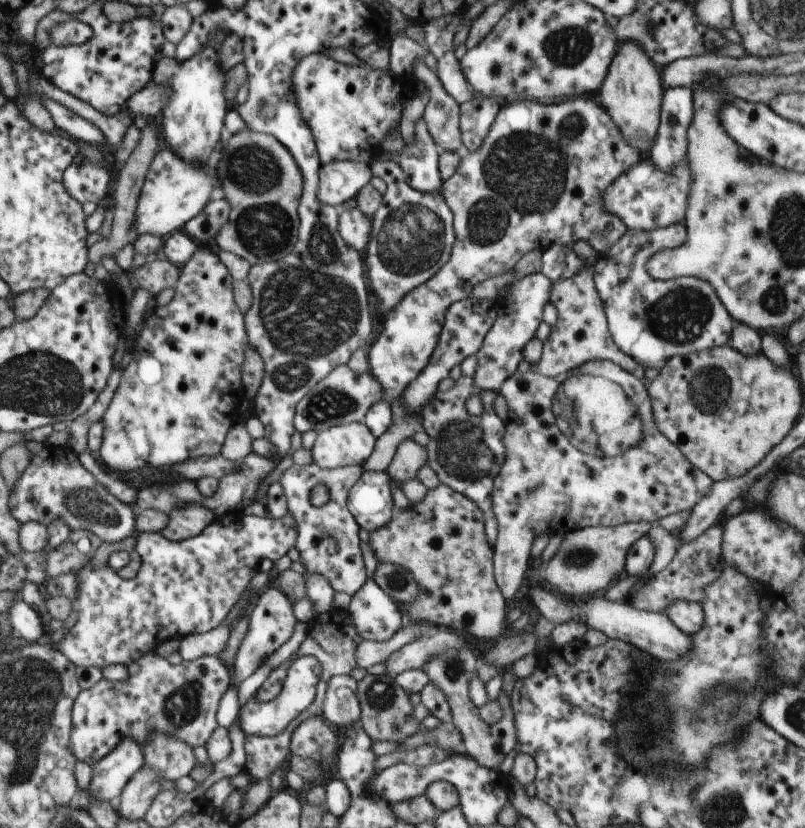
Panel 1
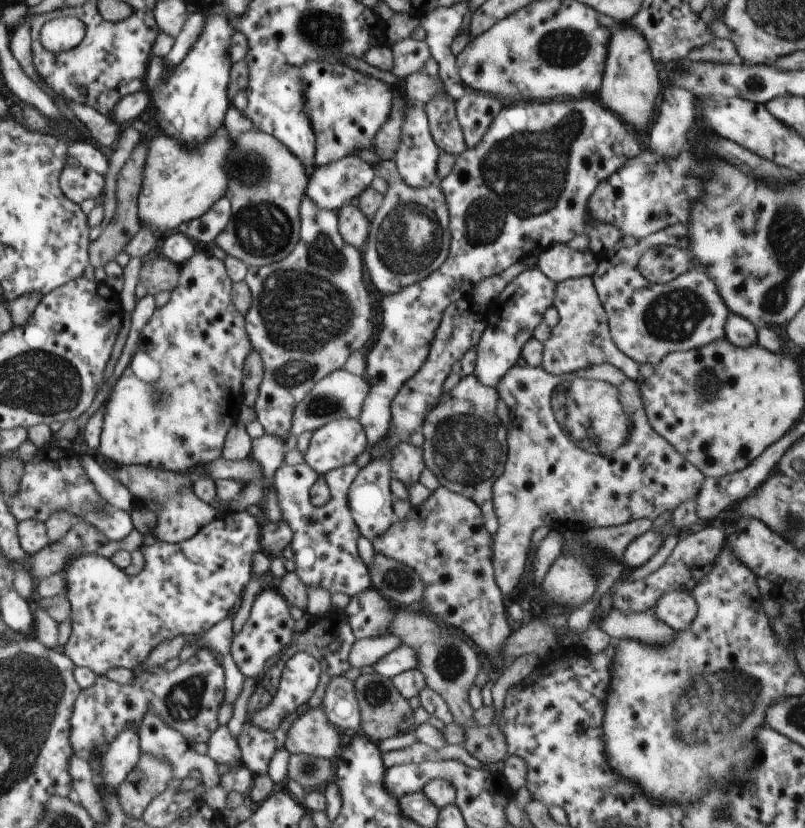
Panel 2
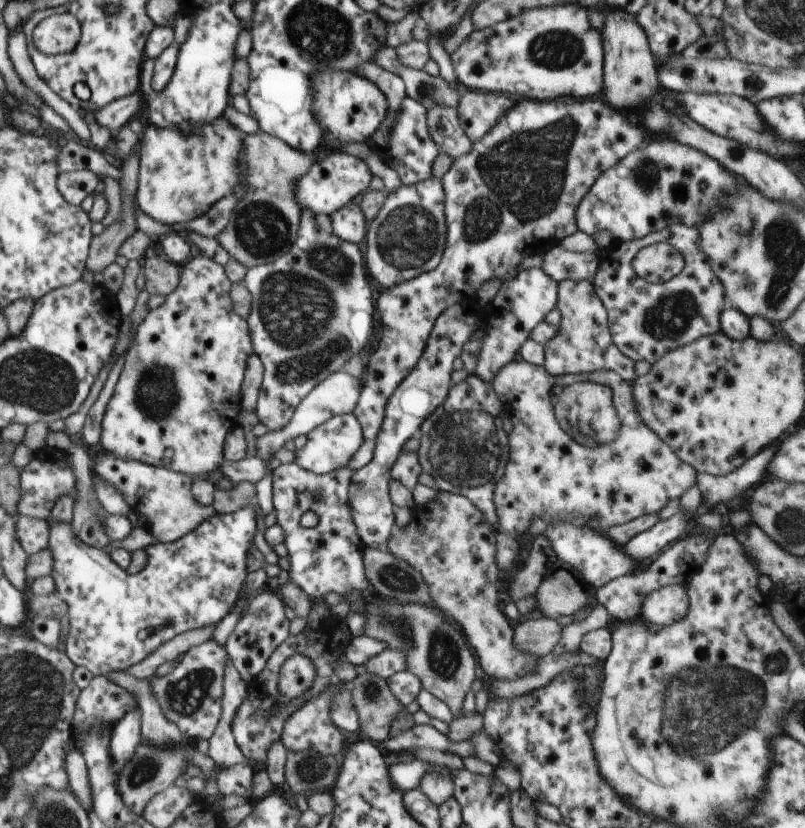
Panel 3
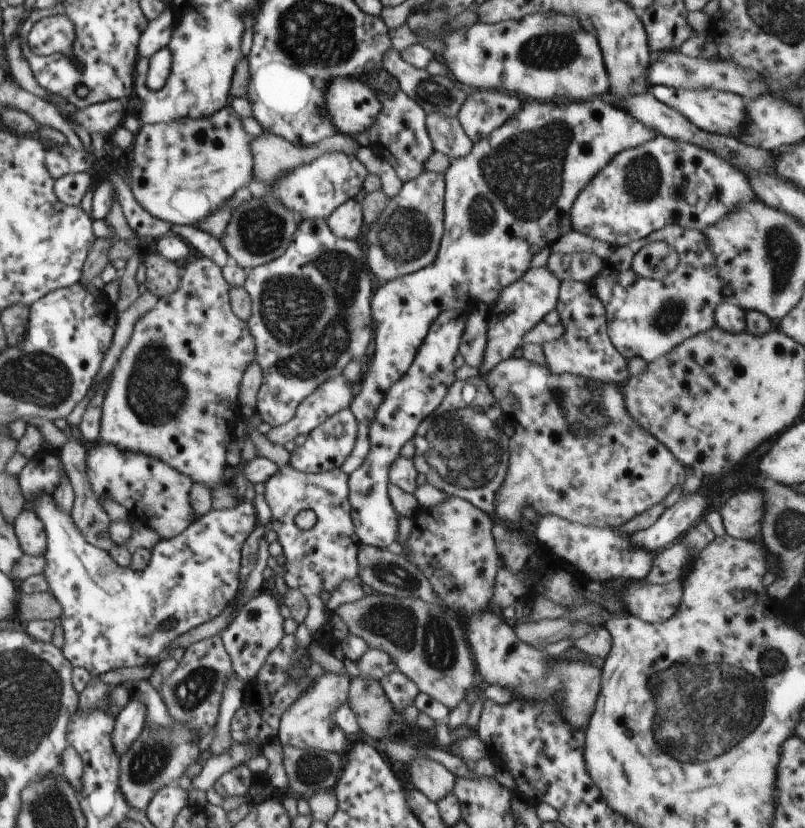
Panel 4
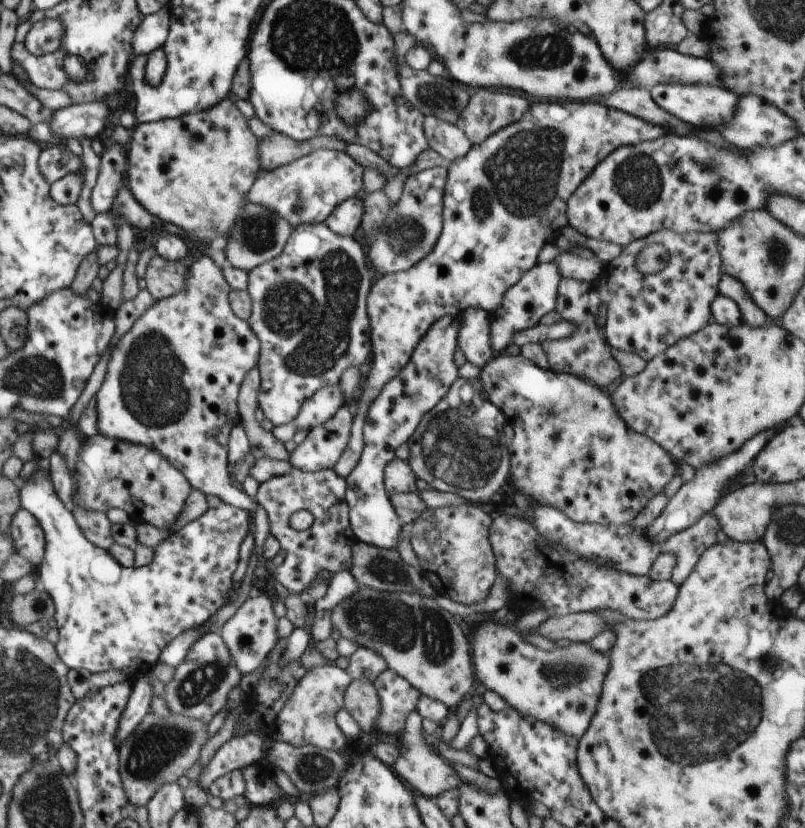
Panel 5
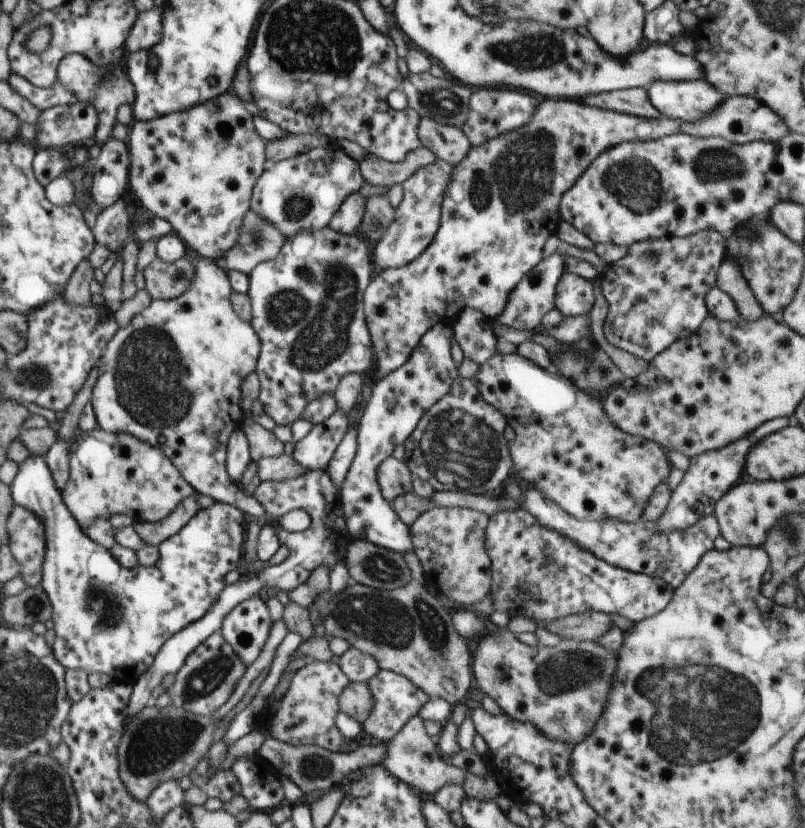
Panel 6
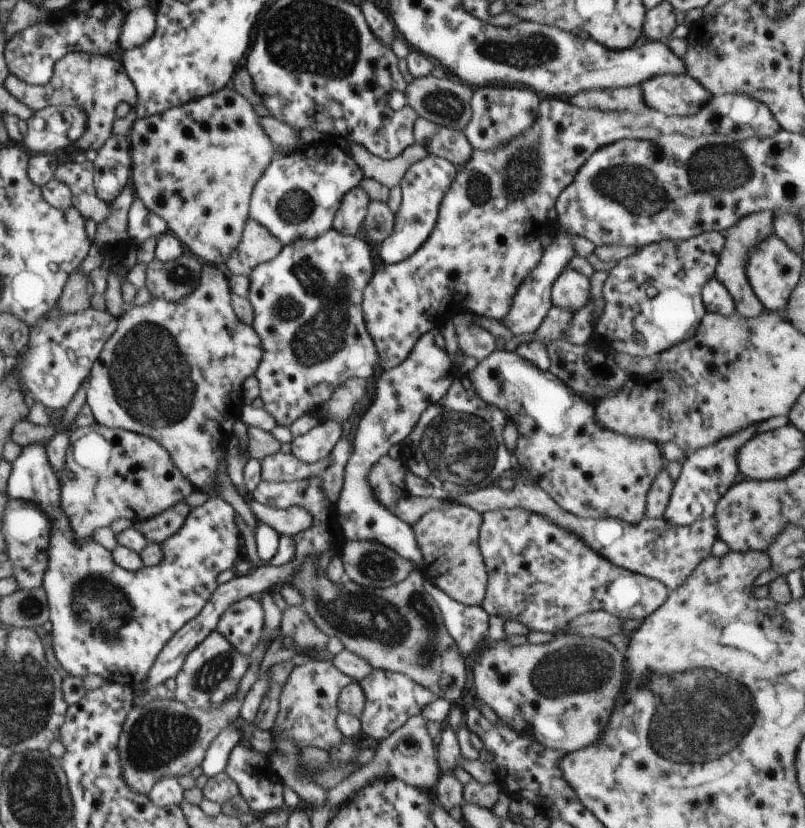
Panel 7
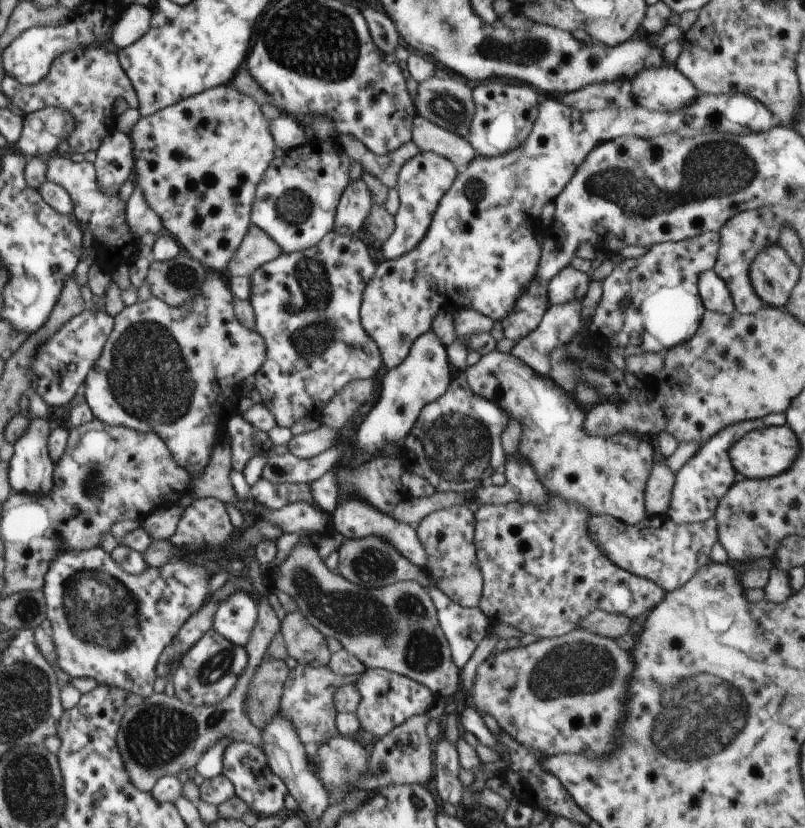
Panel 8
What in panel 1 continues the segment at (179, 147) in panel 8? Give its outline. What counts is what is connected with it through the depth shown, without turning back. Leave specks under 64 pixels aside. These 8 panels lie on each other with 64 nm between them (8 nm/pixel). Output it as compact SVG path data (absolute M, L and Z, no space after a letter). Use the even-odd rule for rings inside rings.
M168 145L162 146L150 163L137 200L136 212L134 212L136 232L140 236L153 234L161 237L177 232L190 218L198 216L204 210L216 186L220 186L220 180L215 175L213 164L210 167L202 164L192 166L190 162L174 154Z

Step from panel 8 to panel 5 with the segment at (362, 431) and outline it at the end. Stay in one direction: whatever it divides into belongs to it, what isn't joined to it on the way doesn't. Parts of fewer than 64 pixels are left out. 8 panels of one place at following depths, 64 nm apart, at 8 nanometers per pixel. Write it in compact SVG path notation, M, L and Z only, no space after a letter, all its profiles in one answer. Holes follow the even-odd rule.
M461 315L438 318L416 346L410 362L388 384L384 384L376 400L370 404L363 430L364 450L356 468L346 477L345 500L349 506L352 537L356 541L390 550L397 549L400 544L403 522L386 492L384 468L396 457L396 449L412 438L422 417L446 396L459 377L454 354L461 322Z

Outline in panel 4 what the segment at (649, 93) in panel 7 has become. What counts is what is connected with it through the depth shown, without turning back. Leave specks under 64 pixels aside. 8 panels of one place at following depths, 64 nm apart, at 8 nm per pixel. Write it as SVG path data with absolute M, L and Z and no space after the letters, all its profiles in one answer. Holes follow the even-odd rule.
M652 85L650 92L656 97L656 100L674 108L676 112L686 116L692 124L702 128L702 130L708 130L708 132L721 134L724 136L733 136L738 138L740 136L740 128L748 126L742 124L742 118L746 118L748 114L748 108L746 100L739 94L733 92L722 92L719 90L686 90L685 88L670 88L662 85Z

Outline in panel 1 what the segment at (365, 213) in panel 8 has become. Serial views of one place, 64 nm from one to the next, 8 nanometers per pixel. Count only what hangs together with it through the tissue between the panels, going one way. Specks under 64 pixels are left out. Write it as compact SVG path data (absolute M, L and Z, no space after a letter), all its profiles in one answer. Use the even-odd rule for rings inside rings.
M358 207L340 210L339 233L342 240L358 252L367 247L371 233L371 218Z

